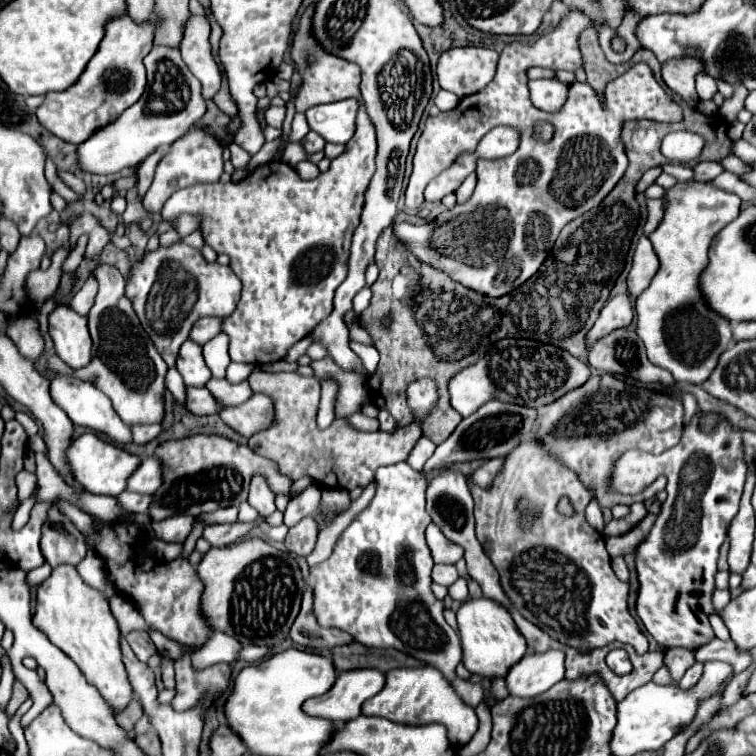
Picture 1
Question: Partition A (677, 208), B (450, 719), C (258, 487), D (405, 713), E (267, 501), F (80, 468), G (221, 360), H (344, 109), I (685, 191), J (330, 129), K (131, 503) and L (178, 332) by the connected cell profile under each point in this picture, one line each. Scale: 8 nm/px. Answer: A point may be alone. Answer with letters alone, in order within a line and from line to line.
A I
B D
C E
F
G
H J
K
L

